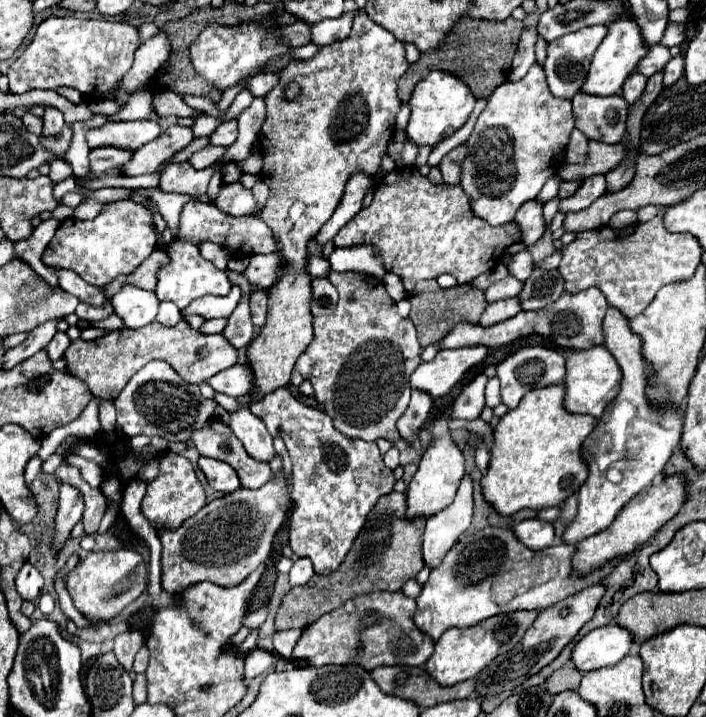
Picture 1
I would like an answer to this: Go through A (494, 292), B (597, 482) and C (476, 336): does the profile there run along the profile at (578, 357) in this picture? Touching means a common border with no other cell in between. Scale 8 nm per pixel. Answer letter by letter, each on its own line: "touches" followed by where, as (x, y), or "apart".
A: apart
B: touches (620, 381)
C: touches (583, 349)

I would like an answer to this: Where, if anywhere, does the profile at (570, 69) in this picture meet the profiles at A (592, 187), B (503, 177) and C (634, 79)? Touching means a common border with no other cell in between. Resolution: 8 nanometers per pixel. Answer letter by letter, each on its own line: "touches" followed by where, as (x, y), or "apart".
A: apart
B: touches (550, 89)
C: apart

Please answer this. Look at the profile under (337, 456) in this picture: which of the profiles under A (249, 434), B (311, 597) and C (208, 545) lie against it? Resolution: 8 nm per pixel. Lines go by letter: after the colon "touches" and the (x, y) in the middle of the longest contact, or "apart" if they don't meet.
A: touches (260, 420)
B: touches (355, 538)
C: touches (291, 503)

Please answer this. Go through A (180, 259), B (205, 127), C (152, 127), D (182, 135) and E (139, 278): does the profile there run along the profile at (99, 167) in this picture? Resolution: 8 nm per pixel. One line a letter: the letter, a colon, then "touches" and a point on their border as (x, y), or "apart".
A: apart
B: apart
C: touches (111, 146)
D: touches (127, 160)
E: apart

